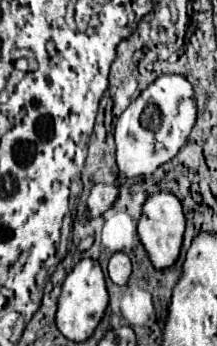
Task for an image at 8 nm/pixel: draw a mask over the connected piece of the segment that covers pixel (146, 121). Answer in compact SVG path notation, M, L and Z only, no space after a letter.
M162 75L152 85L148 85L116 121L114 139L118 177L112 183L96 183L90 189L86 201L88 219L100 219L110 207L114 207L114 203L120 199L116 195L120 195L122 181L154 173L160 165L170 161L186 143L194 121L196 103L192 101L192 85L184 75Z

